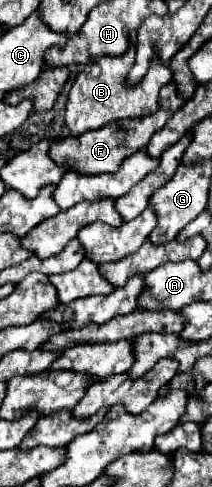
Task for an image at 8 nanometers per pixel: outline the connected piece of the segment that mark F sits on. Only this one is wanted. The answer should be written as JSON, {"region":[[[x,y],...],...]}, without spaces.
{"region":[[[169,83],[163,93],[161,93],[161,107],[157,113],[147,115],[143,119],[123,119],[123,123],[107,123],[107,127],[101,127],[99,131],[89,131],[79,135],[79,139],[75,137],[65,137],[57,143],[51,145],[51,159],[57,165],[63,165],[71,171],[77,173],[85,173],[85,175],[97,175],[97,173],[115,173],[121,165],[123,159],[131,157],[135,151],[141,151],[147,147],[147,139],[151,139],[151,135],[159,129],[165,127],[165,121],[169,119],[169,115],[173,115],[173,111],[177,111],[185,99],[179,95],[179,91],[175,91],[175,83]]]}

